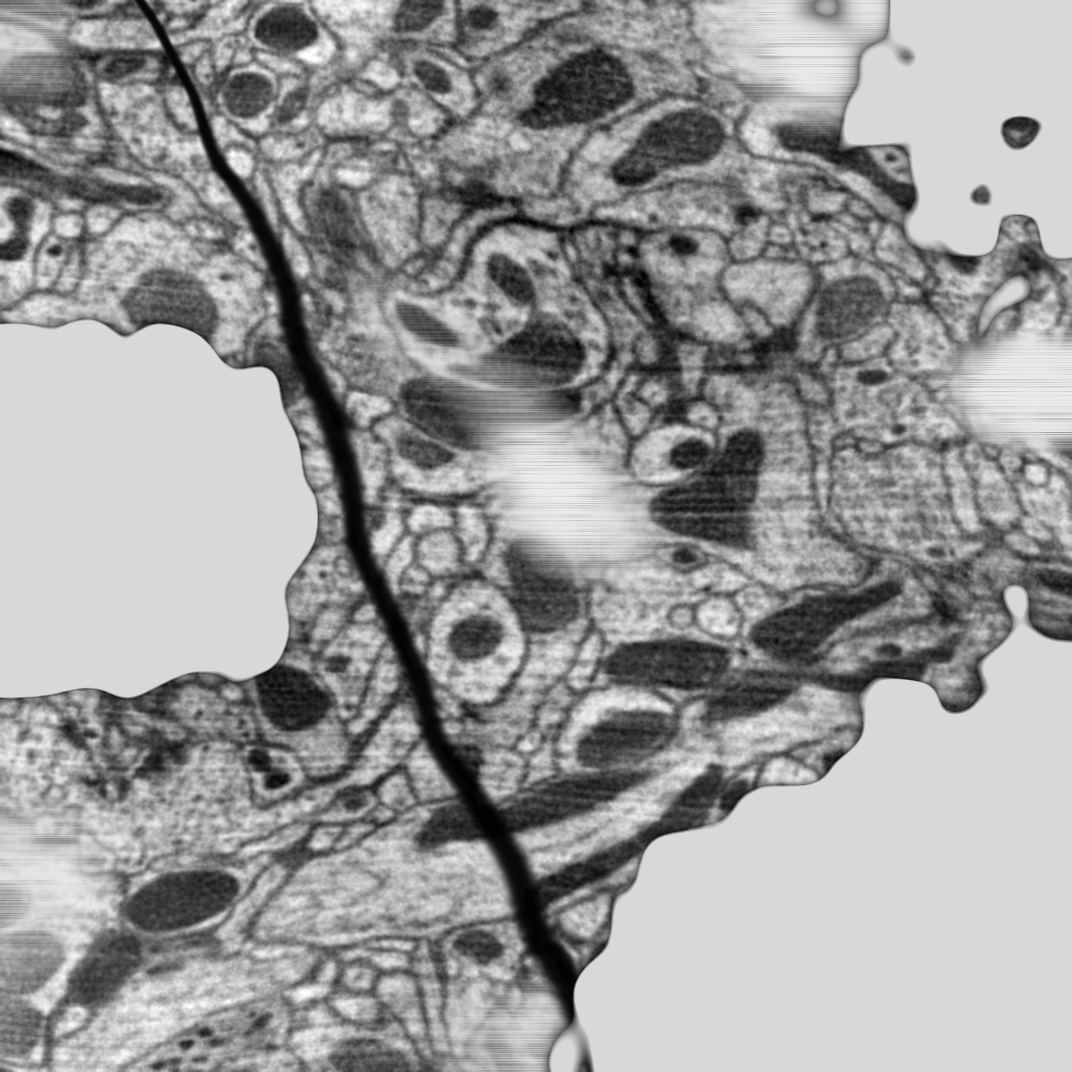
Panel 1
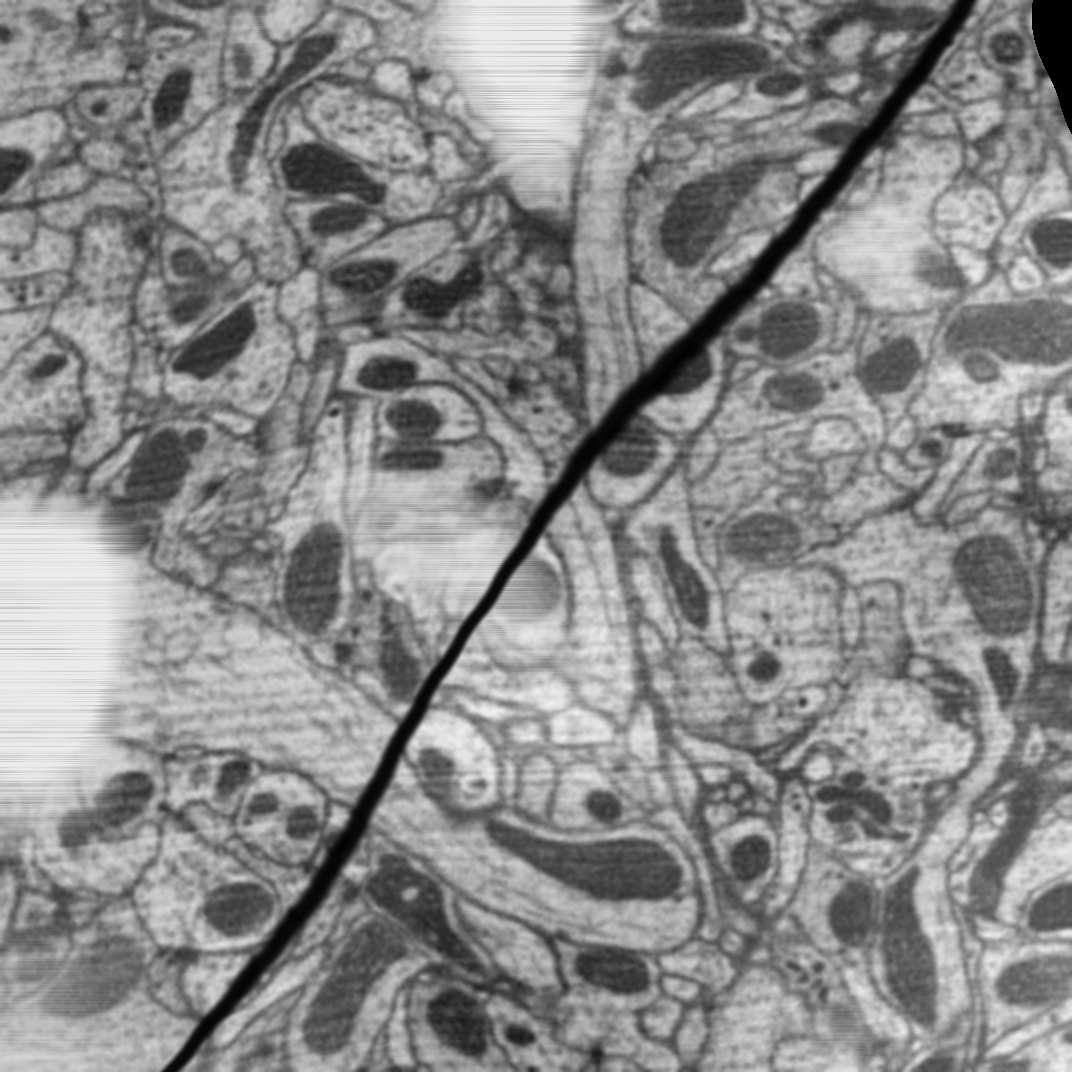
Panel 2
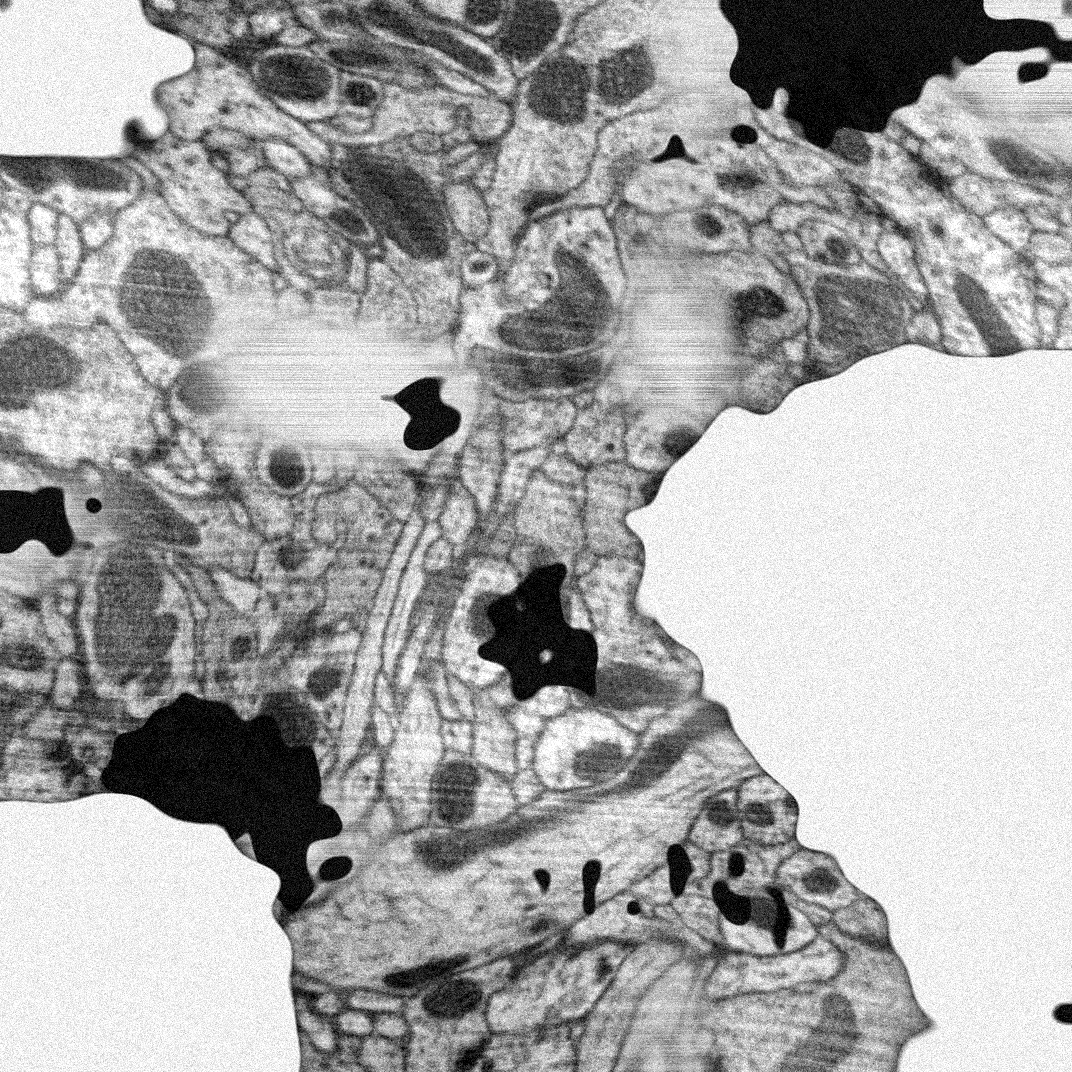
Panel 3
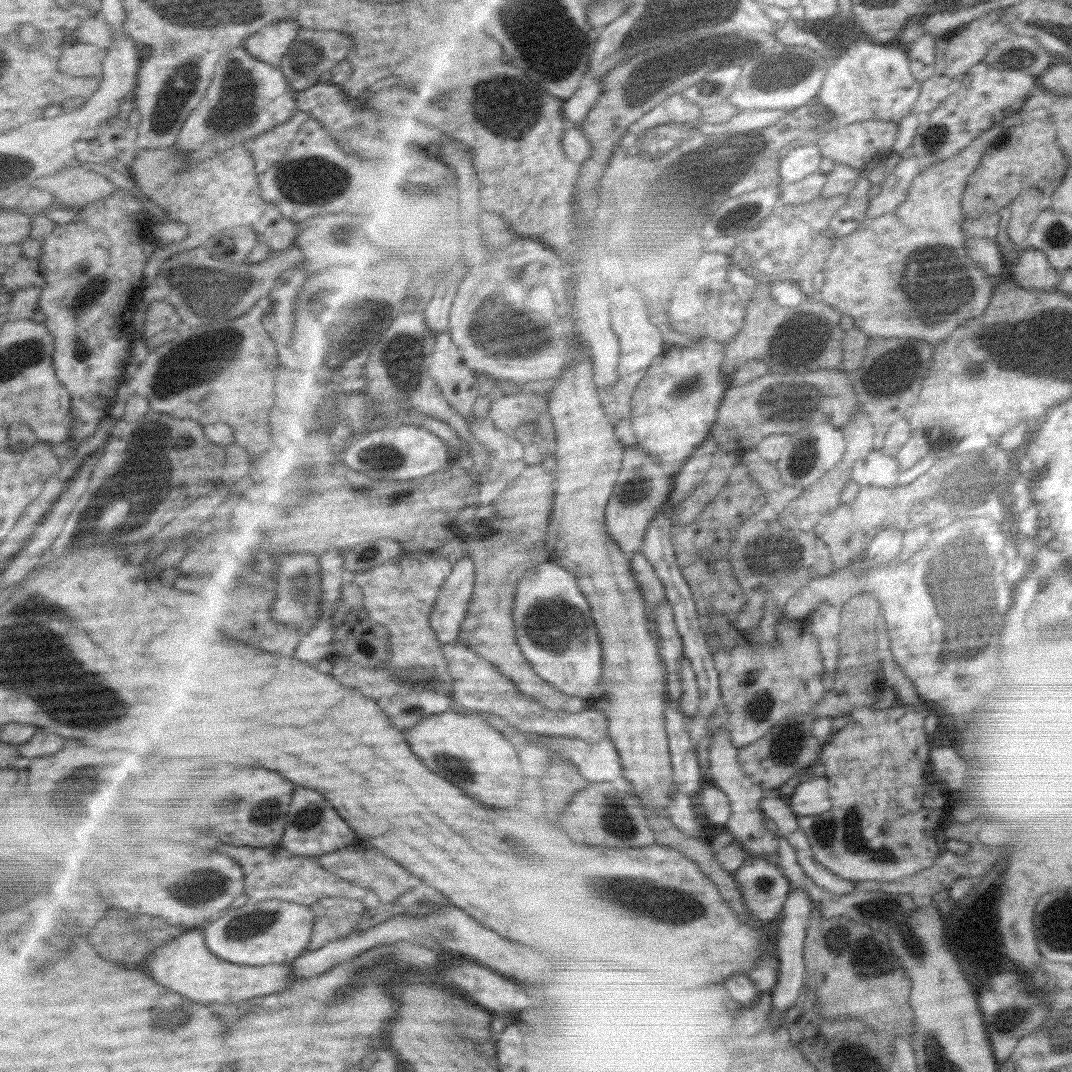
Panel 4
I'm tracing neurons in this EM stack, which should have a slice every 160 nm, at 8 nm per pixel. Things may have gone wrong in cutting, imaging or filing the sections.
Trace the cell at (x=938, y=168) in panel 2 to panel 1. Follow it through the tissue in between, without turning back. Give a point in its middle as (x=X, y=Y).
(x=178, y=301)

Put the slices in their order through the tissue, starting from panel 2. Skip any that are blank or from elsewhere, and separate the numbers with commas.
2, 4, 3, 1

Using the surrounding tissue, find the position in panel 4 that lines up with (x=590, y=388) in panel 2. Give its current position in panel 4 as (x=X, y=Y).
(x=550, y=386)

